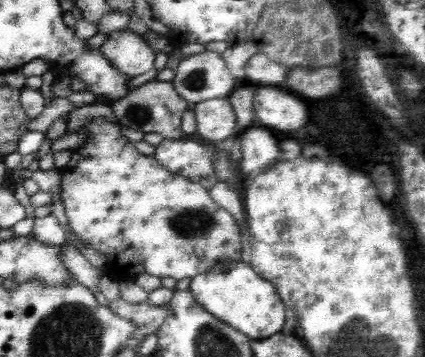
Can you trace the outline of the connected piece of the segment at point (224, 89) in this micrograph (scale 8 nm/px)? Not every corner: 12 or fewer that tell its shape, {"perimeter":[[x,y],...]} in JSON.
{"perimeter":[[215,51],[187,56],[170,81],[187,103],[228,98],[235,87]]}

